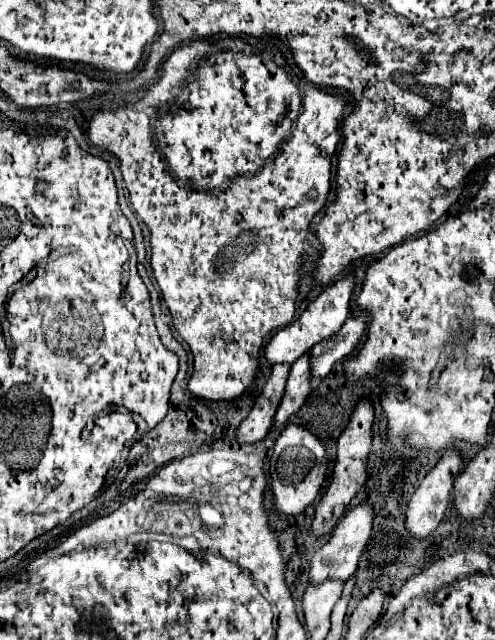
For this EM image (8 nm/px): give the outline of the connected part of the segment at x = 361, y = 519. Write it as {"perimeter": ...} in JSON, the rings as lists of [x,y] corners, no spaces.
{"perimeter":[[[363,503],[357,505],[355,509],[347,511],[341,521],[335,525],[333,537],[315,553],[315,557],[311,559],[311,583],[321,583],[325,579],[341,579],[345,581],[347,577],[351,577],[357,571],[359,559],[371,539],[371,529],[373,529],[373,519],[375,519],[375,511],[373,511],[373,503]]]}

